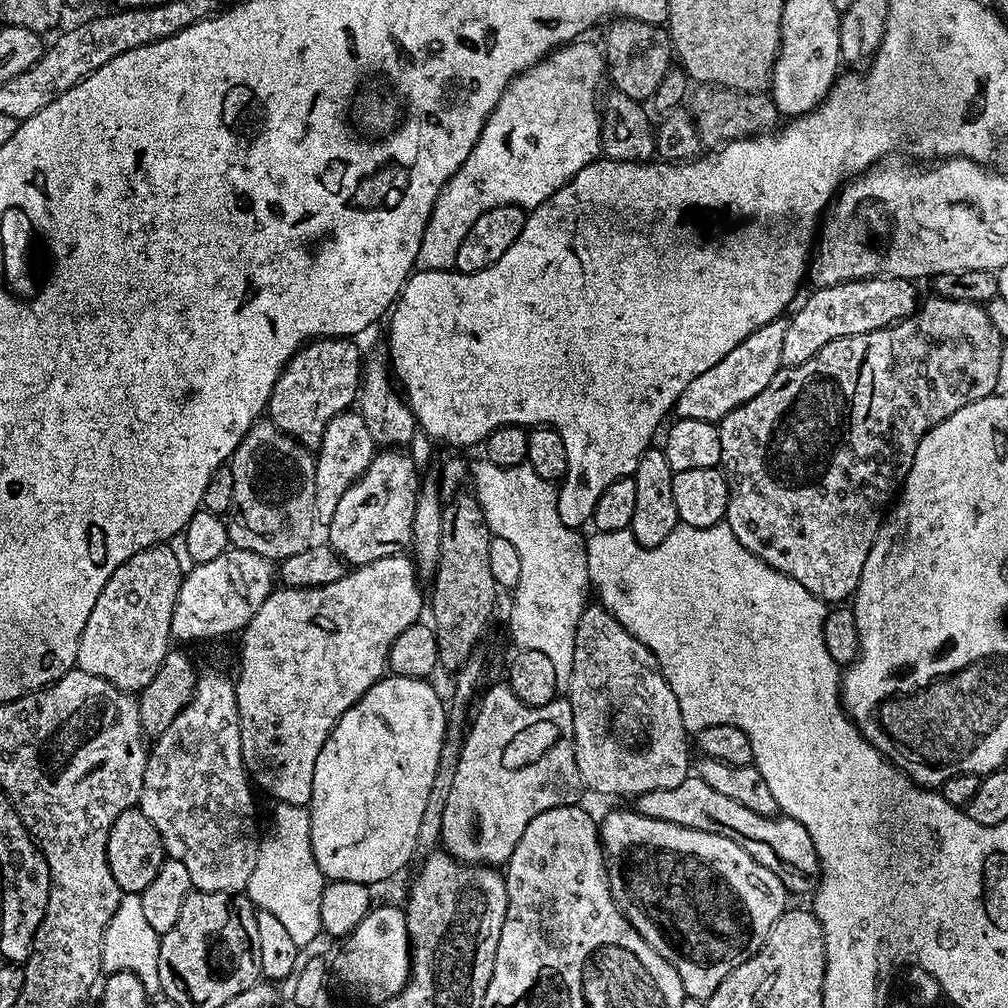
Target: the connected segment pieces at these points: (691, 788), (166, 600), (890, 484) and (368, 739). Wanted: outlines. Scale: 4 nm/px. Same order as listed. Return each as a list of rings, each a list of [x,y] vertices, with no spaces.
[[[689,774],[682,782],[678,782],[678,786],[655,788],[635,797],[634,808],[646,818],[674,822],[683,828],[718,834],[722,838],[730,838],[730,842],[738,842],[746,854],[750,854],[762,866],[766,866],[766,870],[774,873],[789,893],[815,893],[816,885],[820,882],[818,854],[802,822],[783,814],[754,814],[754,810],[746,810],[746,806],[741,806],[731,798],[725,798],[720,791],[712,789],[698,775]]]
[[[171,543],[156,544],[153,548],[143,548],[134,554],[102,586],[102,594],[98,594],[98,602],[94,602],[94,610],[90,610],[90,618],[86,618],[86,626],[78,642],[76,667],[86,674],[94,674],[98,678],[106,678],[123,692],[138,694],[158,674],[166,654],[170,650],[171,615],[174,614],[175,600],[182,579],[182,569],[178,566],[178,557],[174,554]]]
[[[936,296],[925,304],[923,301],[915,315],[909,319],[866,334],[834,339],[826,346],[822,346],[816,356],[808,359],[802,366],[781,367],[780,372],[774,374],[770,386],[762,390],[762,394],[739,404],[733,412],[723,416],[718,424],[722,446],[720,464],[728,477],[726,523],[730,526],[734,538],[738,538],[738,542],[742,542],[746,550],[754,553],[759,560],[765,560],[771,568],[777,568],[782,574],[794,578],[794,582],[802,582],[802,586],[806,586],[806,590],[810,590],[810,594],[814,594],[820,600],[847,601],[855,593],[862,578],[862,566],[866,566],[866,554],[870,554],[876,535],[880,533],[880,525],[886,516],[885,508],[883,510],[882,508],[888,502],[891,503],[903,485],[905,477],[908,476],[921,436],[925,436],[929,428],[933,428],[950,414],[962,410],[962,406],[996,392],[996,379],[1003,347],[1004,341],[998,330],[994,330],[994,322],[990,322],[990,318],[987,317],[983,303],[975,304],[972,300],[943,300],[942,297]]]
[[[385,675],[334,726],[330,738],[322,746],[322,754],[318,754],[318,762],[314,762],[314,786],[312,787],[312,799],[307,805],[310,818],[310,842],[312,843],[314,858],[325,877],[333,880],[345,880],[346,882],[358,882],[375,886],[384,880],[384,876],[392,876],[400,872],[408,864],[408,859],[418,852],[416,847],[416,835],[418,826],[422,826],[422,814],[426,811],[426,798],[430,798],[430,786],[434,774],[438,770],[438,758],[440,747],[444,745],[444,735],[448,729],[448,713],[446,704],[440,701],[440,696],[431,688],[428,680],[415,680],[405,676]]]

